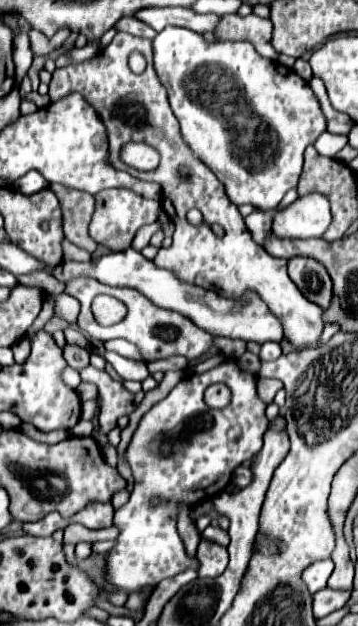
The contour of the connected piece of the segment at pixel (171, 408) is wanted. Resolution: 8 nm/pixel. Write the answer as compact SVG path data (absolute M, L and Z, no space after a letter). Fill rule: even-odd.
M222 363L222 365L210 369L210 371L202 373L202 375L190 375L190 377L182 379L182 381L180 381L180 383L178 383L170 393L168 393L166 399L162 399L162 401L156 403L148 413L144 413L144 417L140 419L138 429L134 431L132 441L130 441L126 453L124 453L124 459L128 461L128 465L130 465L130 469L132 469L132 475L134 475L134 491L132 491L128 503L122 505L120 509L116 509L116 513L114 513L114 525L118 527L120 533L118 533L116 545L114 545L114 547L106 553L106 557L104 557L104 565L106 565L106 581L108 581L114 589L118 589L118 591L126 591L126 593L132 593L132 591L140 591L142 587L148 587L148 585L150 585L150 587L156 587L162 579L170 579L170 577L174 577L174 575L178 575L178 573L182 573L182 571L186 571L186 569L194 569L194 571L200 569L200 563L198 563L196 555L188 555L188 553L186 553L184 541L182 541L182 537L180 537L180 533L178 533L178 529L176 529L176 521L178 521L180 505L186 505L188 509L192 509L196 503L200 503L200 501L204 501L204 499L210 501L210 499L214 499L214 495L220 495L220 493L230 485L234 469L236 469L242 461L252 459L252 457L260 451L260 447L262 447L262 435L264 435L264 431L268 429L268 421L266 421L264 409L266 409L266 407L264 407L264 405L258 401L258 397L256 397L256 375L240 371L234 363ZM212 383L224 383L224 385L232 391L232 399L230 399L230 405L228 405L228 407L224 407L224 409L212 409L212 407L206 405L206 401L204 401L204 391L206 391L206 387L212 385ZM154 499L158 499L156 505L152 503Z

